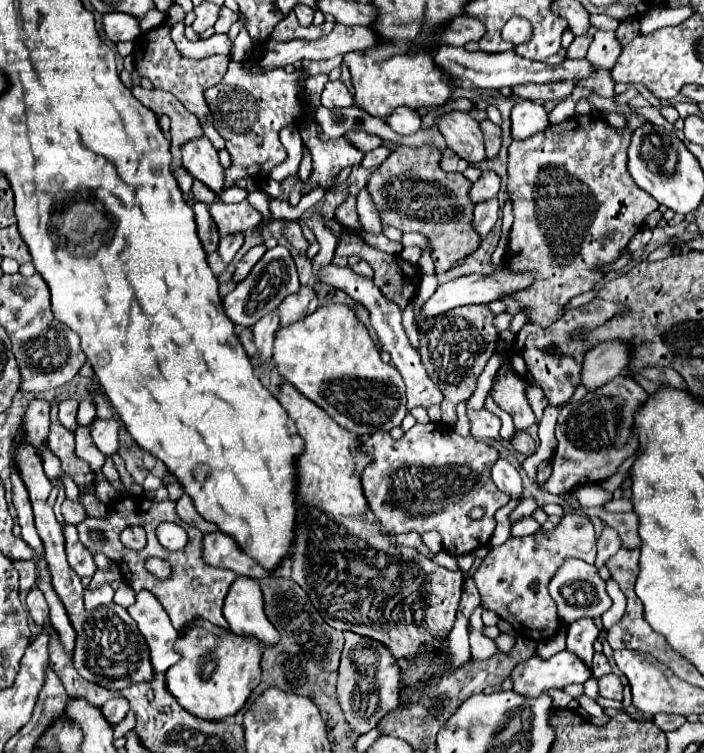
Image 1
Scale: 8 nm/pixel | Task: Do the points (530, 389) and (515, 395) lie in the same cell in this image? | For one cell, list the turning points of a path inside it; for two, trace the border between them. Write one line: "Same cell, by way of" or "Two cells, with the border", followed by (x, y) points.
Two cells, with the border (524, 382), (525, 396), (527, 397), (527, 400), (529, 401), (529, 404), (531, 404), (531, 408), (535, 413), (536, 422)

